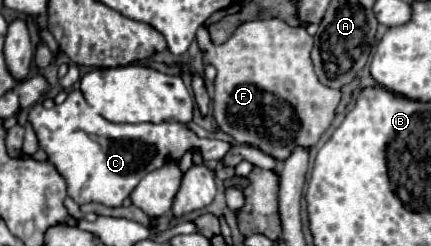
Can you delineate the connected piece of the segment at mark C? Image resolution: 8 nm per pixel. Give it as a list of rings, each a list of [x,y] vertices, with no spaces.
[[[78,89],[70,91],[68,99],[52,109],[36,103],[28,113],[28,121],[36,131],[40,149],[48,153],[48,161],[64,175],[68,195],[78,205],[94,201],[108,207],[120,207],[140,179],[158,169],[166,159],[180,159],[188,149],[198,149],[204,161],[218,161],[232,147],[228,141],[200,139],[178,121],[134,125],[106,121],[84,101]]]

